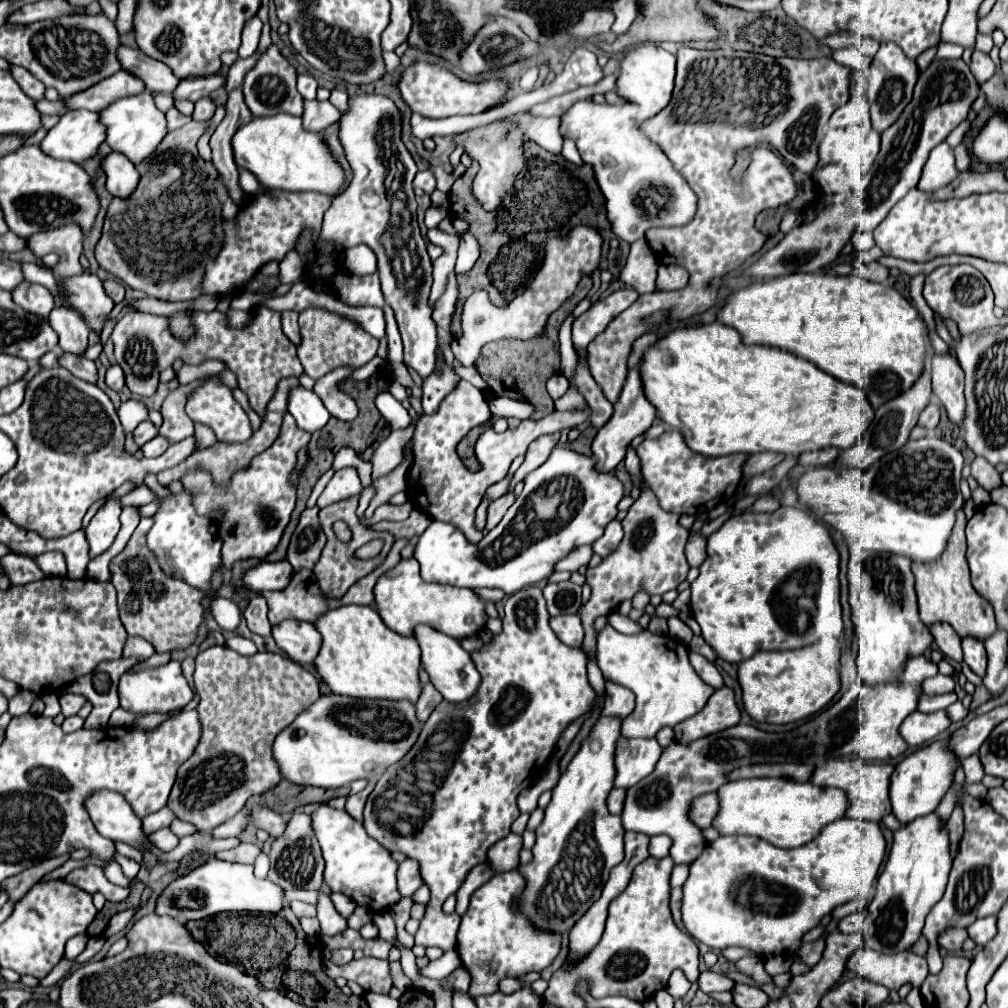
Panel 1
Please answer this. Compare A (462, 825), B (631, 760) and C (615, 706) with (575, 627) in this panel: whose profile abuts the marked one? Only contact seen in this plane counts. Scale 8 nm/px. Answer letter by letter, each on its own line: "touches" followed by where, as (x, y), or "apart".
A: touches (558, 638)
B: apart
C: apart

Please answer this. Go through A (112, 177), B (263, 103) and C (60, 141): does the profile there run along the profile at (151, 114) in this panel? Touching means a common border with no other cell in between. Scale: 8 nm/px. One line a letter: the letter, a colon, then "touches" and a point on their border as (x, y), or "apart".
A: touches (125, 156)
B: apart
C: touches (102, 125)

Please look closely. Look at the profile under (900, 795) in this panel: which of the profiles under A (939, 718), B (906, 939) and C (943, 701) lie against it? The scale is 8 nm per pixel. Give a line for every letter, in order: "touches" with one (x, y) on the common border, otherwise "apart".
A: touches (927, 743)
B: touches (919, 816)
C: apart

